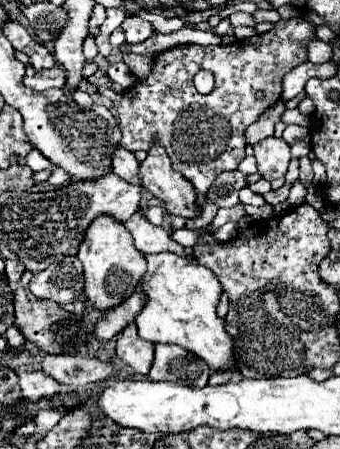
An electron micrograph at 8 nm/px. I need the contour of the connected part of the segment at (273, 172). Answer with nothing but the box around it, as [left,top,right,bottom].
[253,137,291,181]

